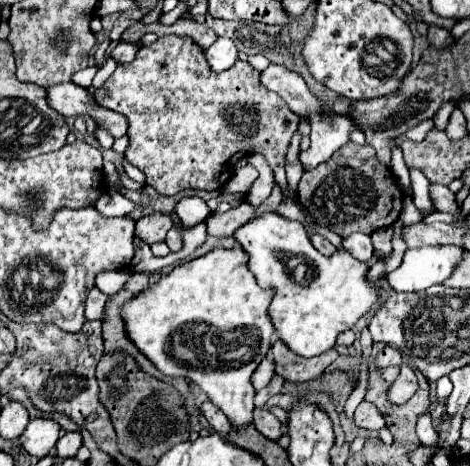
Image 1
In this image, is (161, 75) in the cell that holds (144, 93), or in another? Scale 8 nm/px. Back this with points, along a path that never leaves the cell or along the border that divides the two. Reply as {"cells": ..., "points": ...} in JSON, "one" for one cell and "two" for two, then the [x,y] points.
{"cells":"one","points":[[155,86]]}

